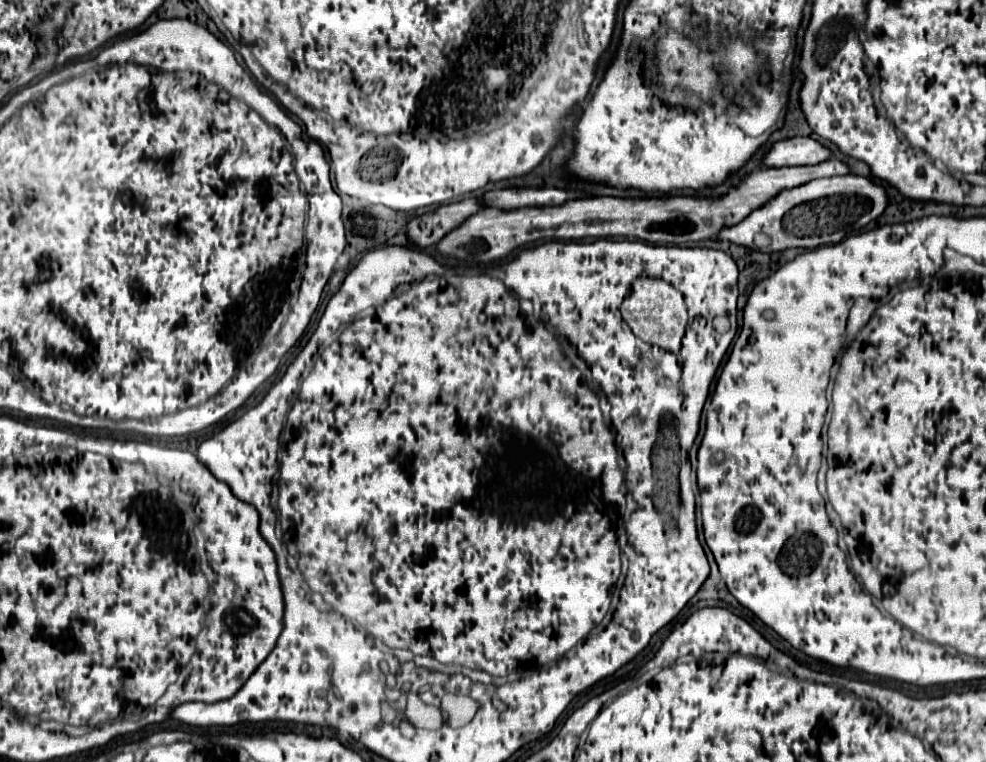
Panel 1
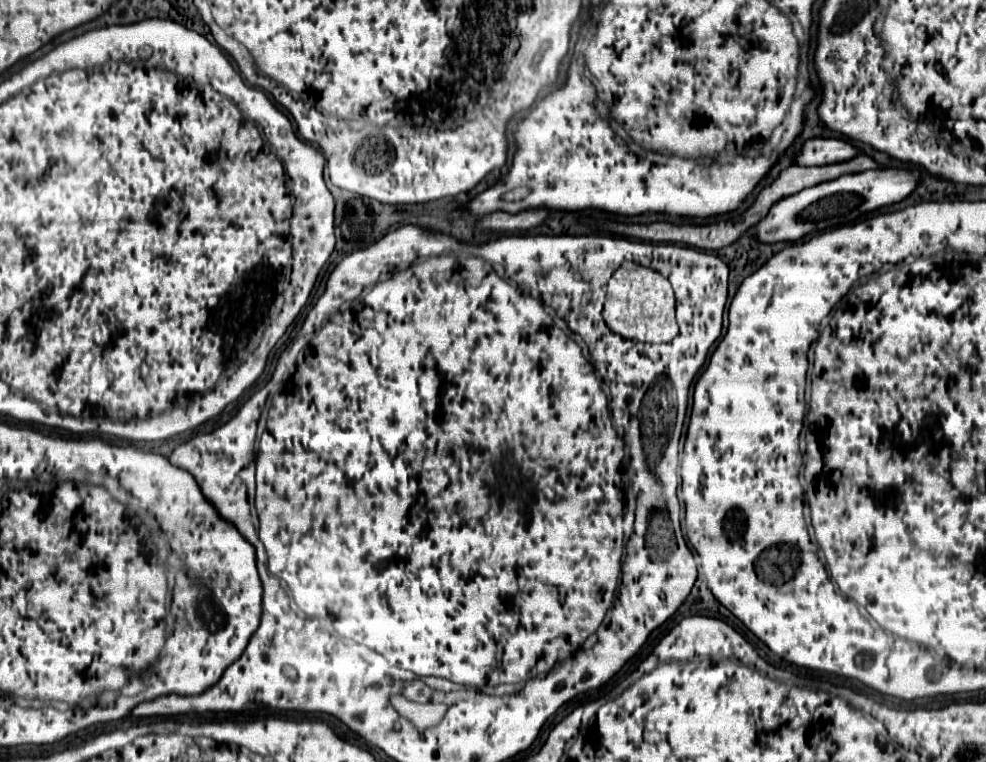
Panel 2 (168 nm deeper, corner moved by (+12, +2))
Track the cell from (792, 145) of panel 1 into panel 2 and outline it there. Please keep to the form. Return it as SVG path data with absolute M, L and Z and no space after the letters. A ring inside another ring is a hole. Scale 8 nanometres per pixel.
M807 139L795 153L799 165L829 165L855 157L857 149L843 139Z

